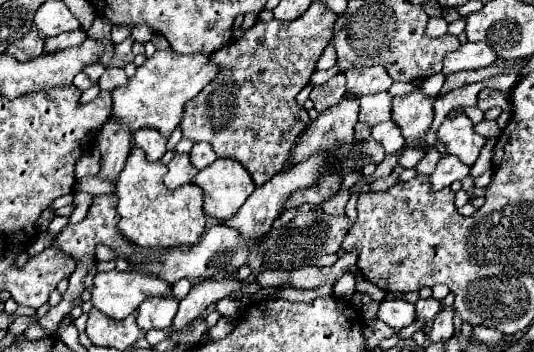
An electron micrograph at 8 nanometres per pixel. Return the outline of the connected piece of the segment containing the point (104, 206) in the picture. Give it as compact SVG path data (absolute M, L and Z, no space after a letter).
M116 194L94 196L92 206L90 206L90 210L88 210L88 216L86 216L80 224L68 224L68 226L58 234L56 246L58 246L64 254L72 256L72 258L78 262L78 266L76 266L74 274L70 276L70 286L68 286L68 290L62 294L62 300L60 300L56 306L52 306L52 308L46 312L46 316L42 316L42 318L38 320L40 328L46 330L46 334L50 334L50 336L56 334L56 330L58 330L62 318L70 314L70 310L72 310L72 306L74 306L72 302L74 302L76 298L80 298L80 294L82 294L82 290L84 290L84 276L86 276L88 268L94 264L94 248L96 248L96 244L104 244L104 246L116 250L116 254L118 254L120 258L132 258L132 256L134 256L134 246L132 246L132 244L118 232L118 228L116 228L116 226L118 226L116 202L118 202Z

